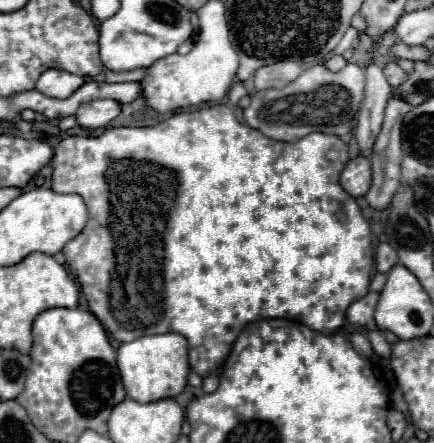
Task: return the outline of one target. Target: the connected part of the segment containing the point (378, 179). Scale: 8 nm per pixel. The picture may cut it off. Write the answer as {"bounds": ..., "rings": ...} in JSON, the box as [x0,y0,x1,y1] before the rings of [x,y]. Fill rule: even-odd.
{"bounds":[366,99,412,209],"rings":[[[390,99],[386,105],[386,113],[384,113],[384,123],[382,129],[376,137],[376,143],[372,147],[372,185],[366,193],[366,201],[370,207],[374,209],[384,209],[388,207],[388,203],[392,201],[396,189],[400,187],[400,161],[402,161],[402,149],[400,149],[400,131],[402,131],[402,119],[404,115],[410,111],[412,107],[408,107],[408,103],[404,103],[402,99]]]}

